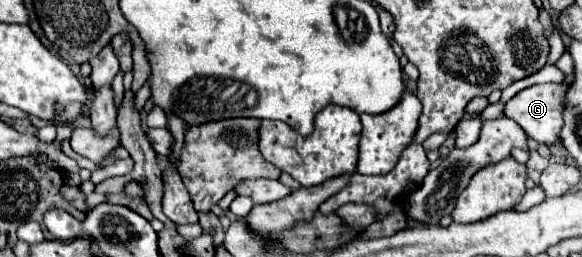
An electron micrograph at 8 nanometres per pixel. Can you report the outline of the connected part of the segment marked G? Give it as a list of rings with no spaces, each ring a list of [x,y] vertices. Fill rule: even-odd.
[[[536,84],[524,88],[506,102],[504,112],[518,122],[530,138],[540,144],[552,144],[560,138],[566,90],[566,84]]]

